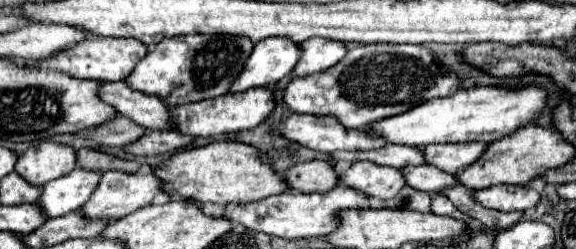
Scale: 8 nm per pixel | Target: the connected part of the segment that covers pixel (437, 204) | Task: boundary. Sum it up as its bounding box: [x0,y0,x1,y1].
[431,193,469,223]

